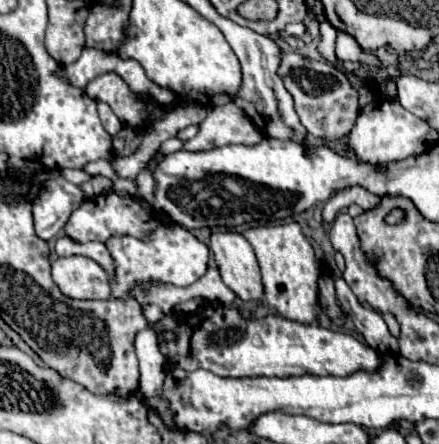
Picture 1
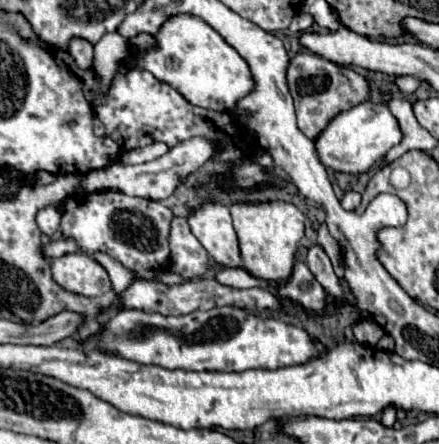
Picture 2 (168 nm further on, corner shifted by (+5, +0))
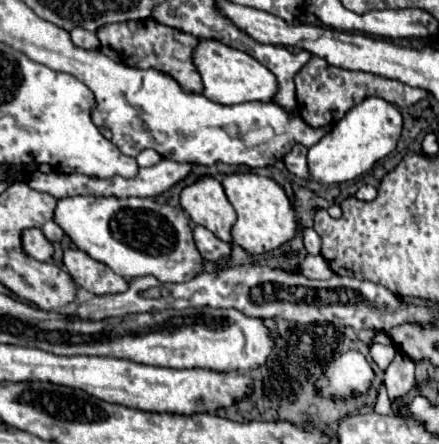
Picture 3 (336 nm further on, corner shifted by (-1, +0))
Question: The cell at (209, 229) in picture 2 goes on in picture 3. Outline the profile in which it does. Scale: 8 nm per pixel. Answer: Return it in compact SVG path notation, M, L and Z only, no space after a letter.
M199 176L193 184L181 190L179 202L195 224L215 232L215 236L219 236L221 240L231 242L231 226L235 222L235 210L231 208L223 192L223 186L217 178Z

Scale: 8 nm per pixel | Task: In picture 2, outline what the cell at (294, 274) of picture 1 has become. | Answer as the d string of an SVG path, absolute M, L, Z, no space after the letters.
M269 202L269 204L235 204L231 206L233 226L239 236L239 248L245 270L267 282L283 286L289 282L293 266L297 262L297 242L303 238L305 216L303 212L287 202Z

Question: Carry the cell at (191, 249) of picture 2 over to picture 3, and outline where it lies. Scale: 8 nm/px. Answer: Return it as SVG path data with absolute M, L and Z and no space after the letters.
M197 226L197 228L193 230L193 236L195 236L195 244L197 244L203 260L219 260L219 258L231 254L233 242L223 242L223 240L219 240L213 232L209 232L209 230L203 228L203 226Z

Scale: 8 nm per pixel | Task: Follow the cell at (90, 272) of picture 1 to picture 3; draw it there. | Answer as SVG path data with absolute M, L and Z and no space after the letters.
M67 248L63 254L63 264L73 282L89 294L119 294L129 288L129 282L123 276L115 274L111 268L93 260L79 248Z

